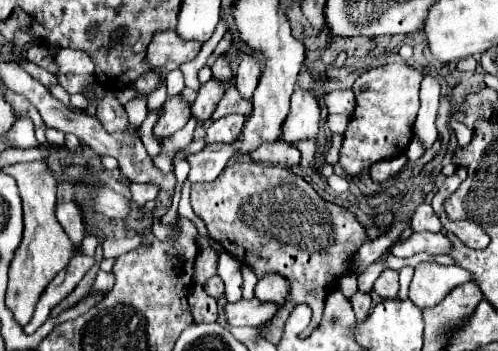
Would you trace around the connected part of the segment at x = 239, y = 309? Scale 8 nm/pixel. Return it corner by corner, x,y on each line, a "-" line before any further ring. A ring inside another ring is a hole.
240,298
238,302
226,302
224,306
224,316
228,326
264,324
264,320
268,320
268,316
274,316
274,314
276,314
276,308
272,308
272,304
264,304
256,298
252,300

